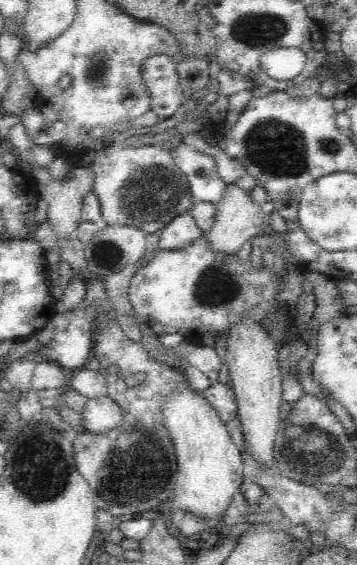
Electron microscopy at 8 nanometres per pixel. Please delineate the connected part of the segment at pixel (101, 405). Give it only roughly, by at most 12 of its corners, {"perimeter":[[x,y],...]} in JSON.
{"perimeter":[[107,394],[85,400],[81,425],[98,434],[122,422]]}

